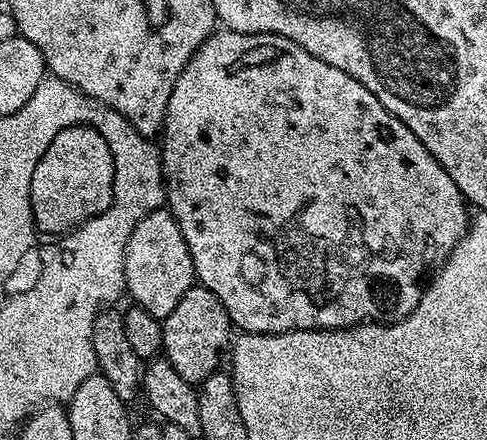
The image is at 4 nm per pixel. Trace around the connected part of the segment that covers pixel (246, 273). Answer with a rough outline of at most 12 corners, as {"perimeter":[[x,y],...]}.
{"perimeter":[[213,31],[167,210],[233,328],[414,313],[468,232],[350,73]]}

